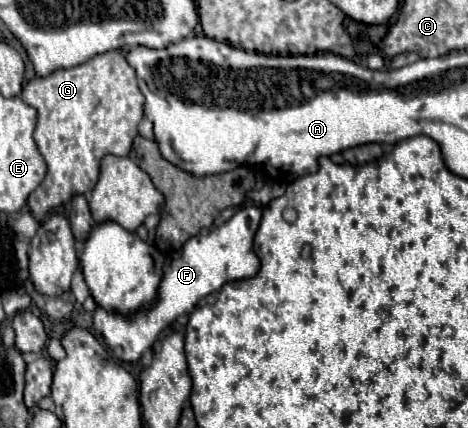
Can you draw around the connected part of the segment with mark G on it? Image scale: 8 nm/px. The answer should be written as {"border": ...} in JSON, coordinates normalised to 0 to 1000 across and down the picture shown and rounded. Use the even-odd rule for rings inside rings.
{"border":[[[239,117],[239,121],[209,126],[158,159],[120,164],[98,182],[73,182],[51,201],[47,234],[60,248],[77,252],[81,290],[73,304],[73,327],[103,388],[98,416],[60,463],[60,481],[68,500],[77,505],[81,519],[90,519],[94,505],[107,500],[107,491],[137,481],[154,463],[154,453],[184,453],[201,439],[201,430],[209,425],[214,374],[226,360],[269,364],[278,355],[282,327],[295,318],[291,294],[308,271],[308,224],[295,210],[286,159],[269,145],[261,121]]]}

